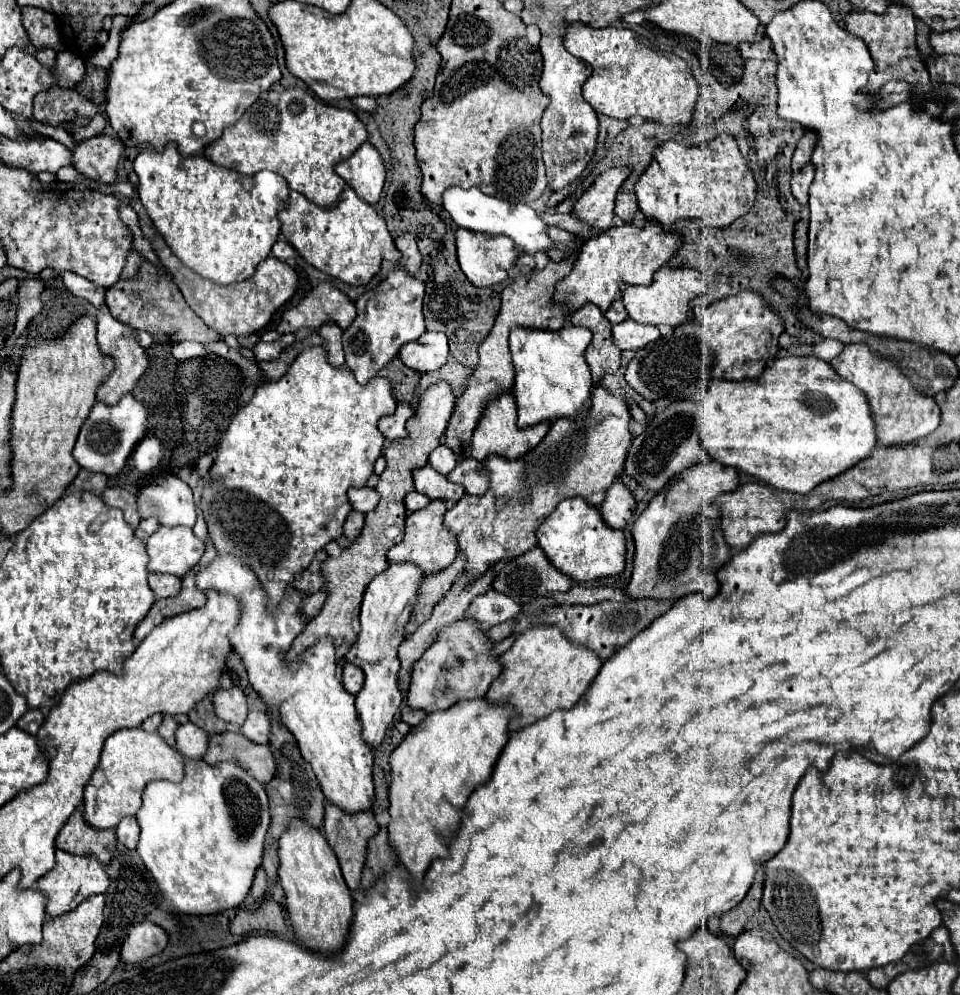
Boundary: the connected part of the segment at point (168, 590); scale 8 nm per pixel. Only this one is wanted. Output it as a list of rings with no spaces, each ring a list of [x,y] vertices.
[[[151,573],[149,575],[149,587],[153,589],[157,599],[167,599],[175,597],[181,589],[181,579],[175,575],[161,575],[161,573]]]

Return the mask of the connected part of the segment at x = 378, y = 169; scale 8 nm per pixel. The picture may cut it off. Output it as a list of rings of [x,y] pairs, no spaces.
[[[363,143],[351,157],[337,163],[335,173],[341,175],[369,205],[379,201],[385,183],[385,167],[381,155],[371,143]]]

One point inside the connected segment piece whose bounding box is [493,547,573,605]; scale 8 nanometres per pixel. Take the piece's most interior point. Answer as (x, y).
(531, 575)

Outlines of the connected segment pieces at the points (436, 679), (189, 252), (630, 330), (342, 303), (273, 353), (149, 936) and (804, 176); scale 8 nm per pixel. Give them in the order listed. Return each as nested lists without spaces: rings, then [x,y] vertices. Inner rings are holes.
[[[455,621],[441,629],[437,641],[413,665],[411,687],[407,703],[413,709],[433,713],[435,709],[449,709],[461,699],[485,697],[491,681],[501,673],[501,663],[491,655],[493,643],[483,635],[477,621]]]
[[[173,143],[165,145],[163,153],[157,153],[151,147],[143,149],[137,155],[133,167],[139,175],[141,203],[147,209],[147,215],[151,217],[155,229],[163,235],[171,251],[201,277],[211,279],[215,283],[245,281],[255,273],[257,265],[269,257],[271,247],[275,245],[281,231],[277,213],[285,207],[289,199],[289,187],[281,175],[273,171],[259,171],[257,175],[249,177],[253,179],[253,187],[245,189],[239,181],[243,179],[241,173],[223,169],[205,159],[203,155],[181,157]]]
[[[625,319],[623,323],[613,325],[613,333],[611,333],[611,339],[619,349],[631,349],[631,351],[639,351],[645,345],[657,341],[659,337],[661,333],[657,327],[633,323],[633,319]]]
[[[319,283],[299,305],[285,311],[281,319],[281,333],[295,333],[301,327],[319,329],[323,323],[337,323],[341,329],[347,329],[357,317],[355,303],[341,293],[331,283]]]
[[[285,337],[279,339],[279,341],[273,341],[273,343],[263,343],[263,341],[259,341],[259,343],[255,345],[253,353],[255,353],[255,359],[257,359],[257,361],[273,361],[273,359],[277,359],[277,357],[281,355],[281,351],[283,351],[285,347],[287,347]]]
[[[143,921],[131,929],[121,947],[121,961],[137,963],[161,953],[167,945],[169,937],[165,929],[151,921]]]
[[[807,163],[805,169],[801,169],[797,175],[791,177],[791,191],[793,191],[793,197],[799,201],[799,205],[807,205],[807,199],[809,199],[809,185],[813,181],[813,165]]]

